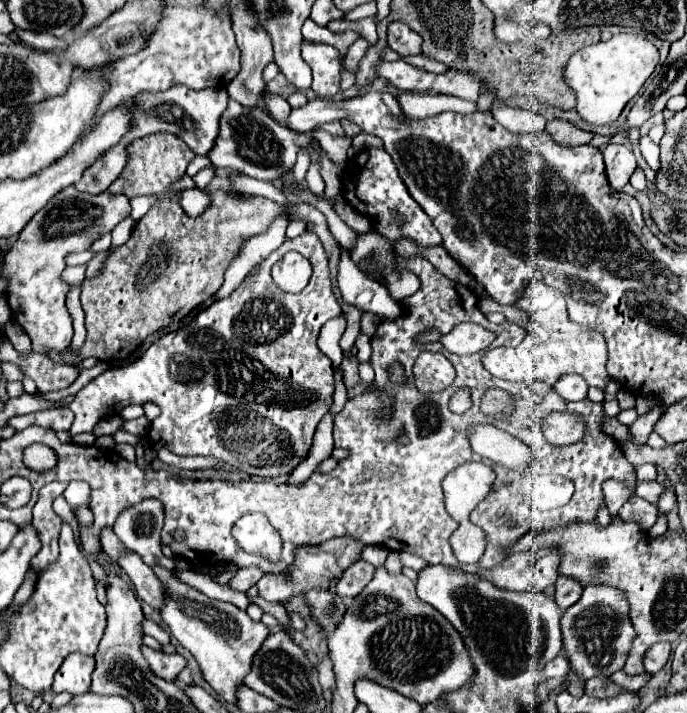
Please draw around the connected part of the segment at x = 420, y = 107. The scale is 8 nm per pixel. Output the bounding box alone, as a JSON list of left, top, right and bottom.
[398,92,478,118]

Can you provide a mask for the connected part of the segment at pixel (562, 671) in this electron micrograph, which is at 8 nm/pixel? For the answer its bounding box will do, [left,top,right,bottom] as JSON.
[544,654,568,678]

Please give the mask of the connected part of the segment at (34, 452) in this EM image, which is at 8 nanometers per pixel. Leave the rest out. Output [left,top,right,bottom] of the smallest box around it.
[24,444,56,470]

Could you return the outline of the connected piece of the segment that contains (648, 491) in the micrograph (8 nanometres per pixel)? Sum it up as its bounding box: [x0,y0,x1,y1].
[636,480,662,504]

